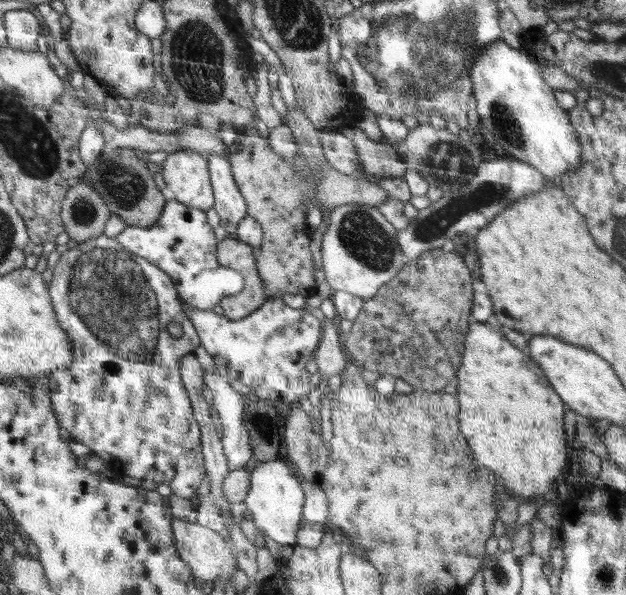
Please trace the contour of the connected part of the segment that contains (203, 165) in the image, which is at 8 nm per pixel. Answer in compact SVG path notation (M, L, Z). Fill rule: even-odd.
M179 150L162 162L162 176L170 197L207 211L214 206L214 188L208 161L199 152Z

